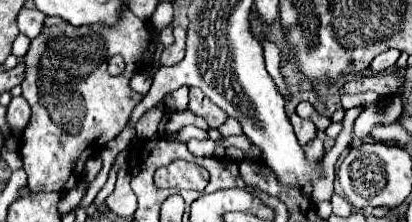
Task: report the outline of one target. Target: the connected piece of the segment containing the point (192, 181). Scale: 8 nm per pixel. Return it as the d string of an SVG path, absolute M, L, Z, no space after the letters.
M173 161L171 165L157 169L155 173L155 187L159 189L177 187L177 189L203 191L207 183L209 183L209 173L197 163L187 163L187 161Z

